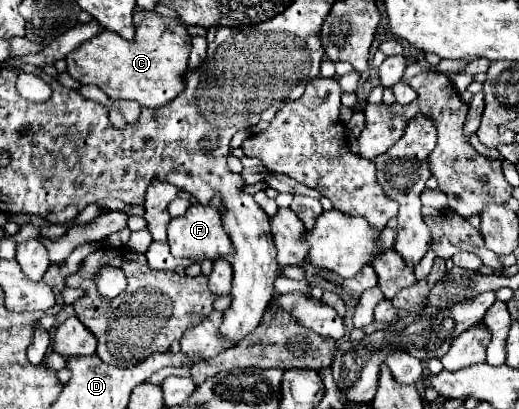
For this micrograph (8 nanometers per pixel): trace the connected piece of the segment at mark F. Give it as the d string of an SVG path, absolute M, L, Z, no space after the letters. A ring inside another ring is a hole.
M213 197L209 201L209 205L191 205L187 209L185 215L171 219L169 227L167 227L167 235L169 235L169 247L171 247L171 255L173 257L189 257L189 259L221 259L229 253L233 253L231 241L223 229L223 215L225 215L225 207L219 201L219 197Z

